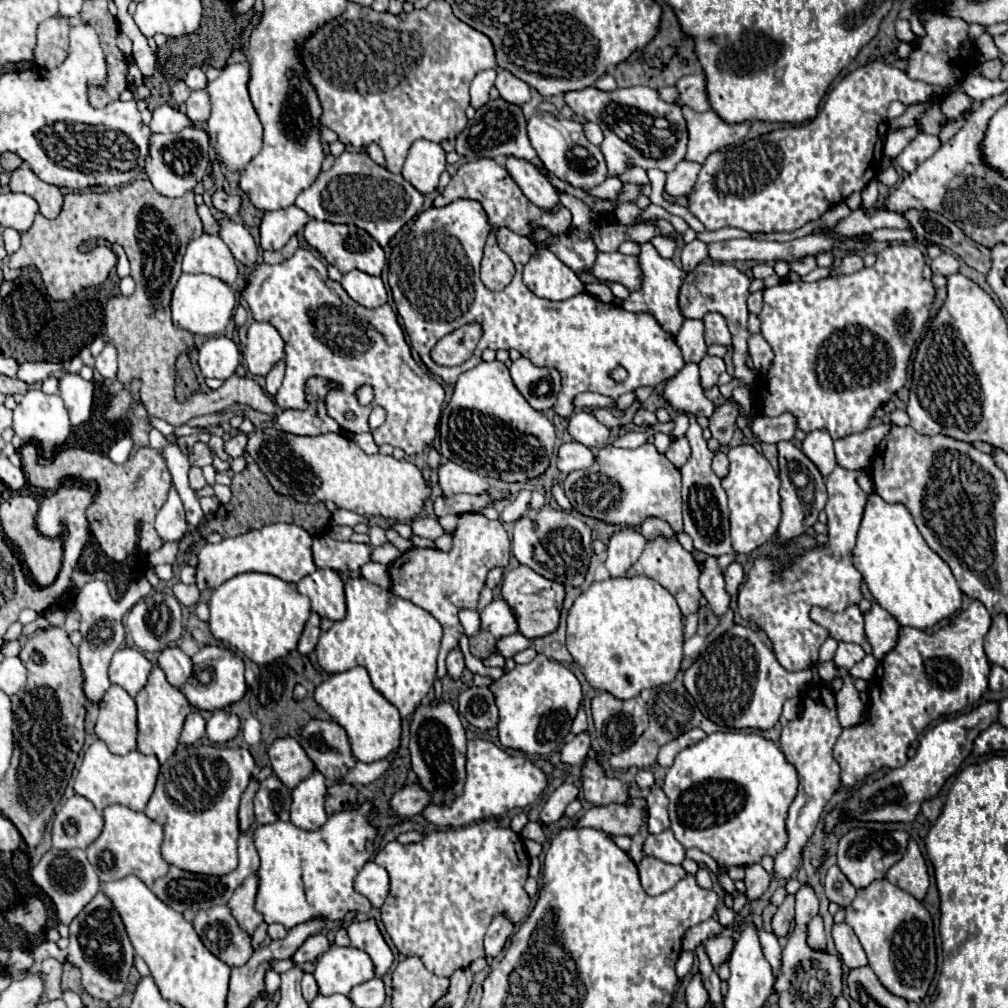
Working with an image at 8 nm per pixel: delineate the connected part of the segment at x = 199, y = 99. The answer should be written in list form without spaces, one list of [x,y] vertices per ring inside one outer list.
[[[194,90],[190,94],[190,98],[186,100],[186,108],[188,108],[188,118],[194,124],[204,124],[210,116],[210,96],[206,90]]]

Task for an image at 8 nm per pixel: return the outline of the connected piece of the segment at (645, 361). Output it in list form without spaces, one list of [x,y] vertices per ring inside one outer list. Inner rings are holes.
[[[462,198],[442,208],[432,206],[422,210],[414,218],[406,240],[394,246],[390,256],[388,284],[408,332],[410,346],[418,352],[426,368],[446,384],[454,386],[462,372],[478,366],[484,348],[516,348],[534,366],[548,366],[560,372],[562,388],[554,410],[560,416],[570,416],[574,412],[572,398],[580,392],[618,398],[640,386],[658,386],[684,366],[678,344],[650,312],[628,312],[618,304],[604,304],[588,292],[562,302],[542,300],[532,294],[522,282],[522,266],[534,254],[536,244],[530,238],[518,236],[510,228],[498,228],[496,242],[506,254],[510,254],[516,266],[516,278],[512,278],[512,282],[500,292],[486,290],[480,280],[480,260],[490,232],[492,226],[482,204]],[[468,322],[484,326],[484,336],[478,342],[474,356],[456,368],[440,368],[434,364],[430,358],[432,346],[448,330],[456,330]],[[618,366],[628,370],[624,382],[610,378],[610,372]]]

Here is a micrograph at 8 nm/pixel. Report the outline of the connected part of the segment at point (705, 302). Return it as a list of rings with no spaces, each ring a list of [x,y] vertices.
[[[698,264],[692,272],[688,272],[688,276],[684,278],[682,286],[680,286],[680,294],[678,294],[678,306],[684,318],[702,318],[708,312],[720,312],[726,322],[728,328],[732,332],[732,346],[734,346],[734,378],[738,378],[742,382],[742,386],[752,386],[756,376],[754,372],[746,366],[746,358],[748,358],[748,338],[750,332],[746,330],[746,320],[748,320],[748,308],[746,308],[746,298],[748,298],[748,288],[750,288],[750,280],[732,264]]]

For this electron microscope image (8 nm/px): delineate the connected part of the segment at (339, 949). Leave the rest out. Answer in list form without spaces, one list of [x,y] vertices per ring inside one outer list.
[[[332,944],[314,970],[320,994],[348,994],[356,984],[374,978],[374,964],[364,950]]]

